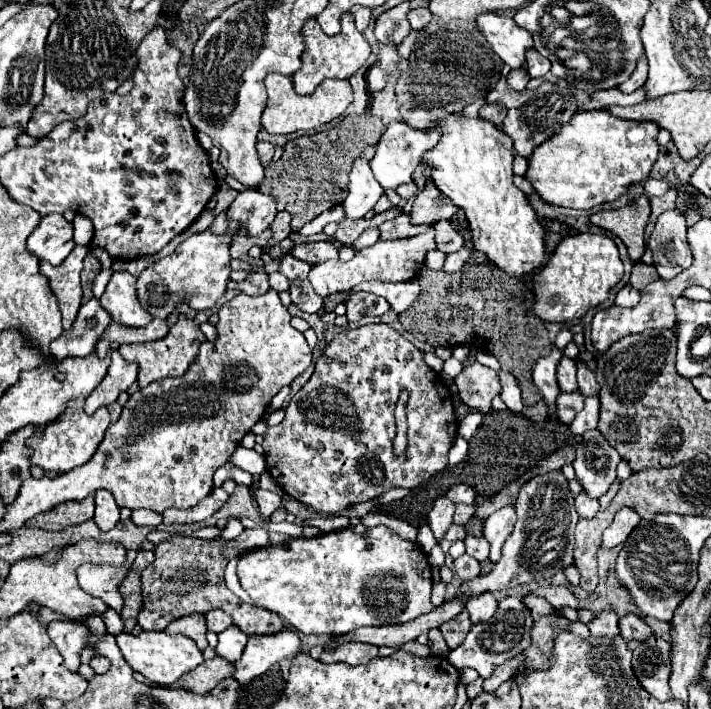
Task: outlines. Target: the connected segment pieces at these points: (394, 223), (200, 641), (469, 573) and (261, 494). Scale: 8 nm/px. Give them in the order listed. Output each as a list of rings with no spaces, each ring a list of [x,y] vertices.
[[[399,215],[383,225],[379,225],[379,231],[381,231],[381,239],[405,239],[405,237],[415,237],[423,231],[427,231],[429,225],[423,225],[423,227],[415,227],[409,223],[409,215]]]
[[[193,613],[193,615],[187,615],[187,617],[181,617],[181,619],[173,621],[171,625],[167,625],[165,631],[167,633],[181,633],[181,635],[191,637],[201,651],[207,647],[207,639],[205,639],[205,633],[207,633],[205,617],[199,615],[199,613]]]
[[[461,555],[455,559],[455,569],[463,581],[469,581],[479,575],[479,561],[475,561],[471,555]]]
[[[257,489],[255,491],[255,501],[257,501],[257,507],[259,507],[259,513],[267,519],[281,503],[279,495],[277,493],[271,493],[271,491],[263,491],[263,489]]]

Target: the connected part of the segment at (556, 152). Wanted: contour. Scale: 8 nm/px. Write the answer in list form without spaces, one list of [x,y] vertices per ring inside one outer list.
[[[607,109],[599,111],[577,111],[575,117],[563,129],[557,133],[557,137],[551,137],[549,141],[543,141],[539,149],[529,157],[529,169],[525,179],[533,185],[535,193],[551,205],[569,207],[569,209],[591,209],[605,201],[619,199],[629,185],[645,181],[649,177],[649,171],[653,163],[657,161],[657,133],[659,127],[655,123],[635,123],[635,121],[623,121],[607,113]]]

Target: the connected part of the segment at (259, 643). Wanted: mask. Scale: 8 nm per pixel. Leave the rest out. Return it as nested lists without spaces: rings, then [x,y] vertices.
[[[279,631],[275,635],[251,635],[241,659],[233,663],[235,665],[233,679],[237,679],[239,685],[249,685],[249,681],[263,675],[273,663],[279,663],[283,659],[293,659],[299,651],[301,651],[301,641],[295,631]]]

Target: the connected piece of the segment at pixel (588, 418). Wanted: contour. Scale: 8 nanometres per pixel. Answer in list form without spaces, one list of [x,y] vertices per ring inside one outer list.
[[[587,397],[583,411],[569,425],[569,431],[571,435],[581,435],[587,429],[595,429],[597,421],[599,421],[599,397]]]

